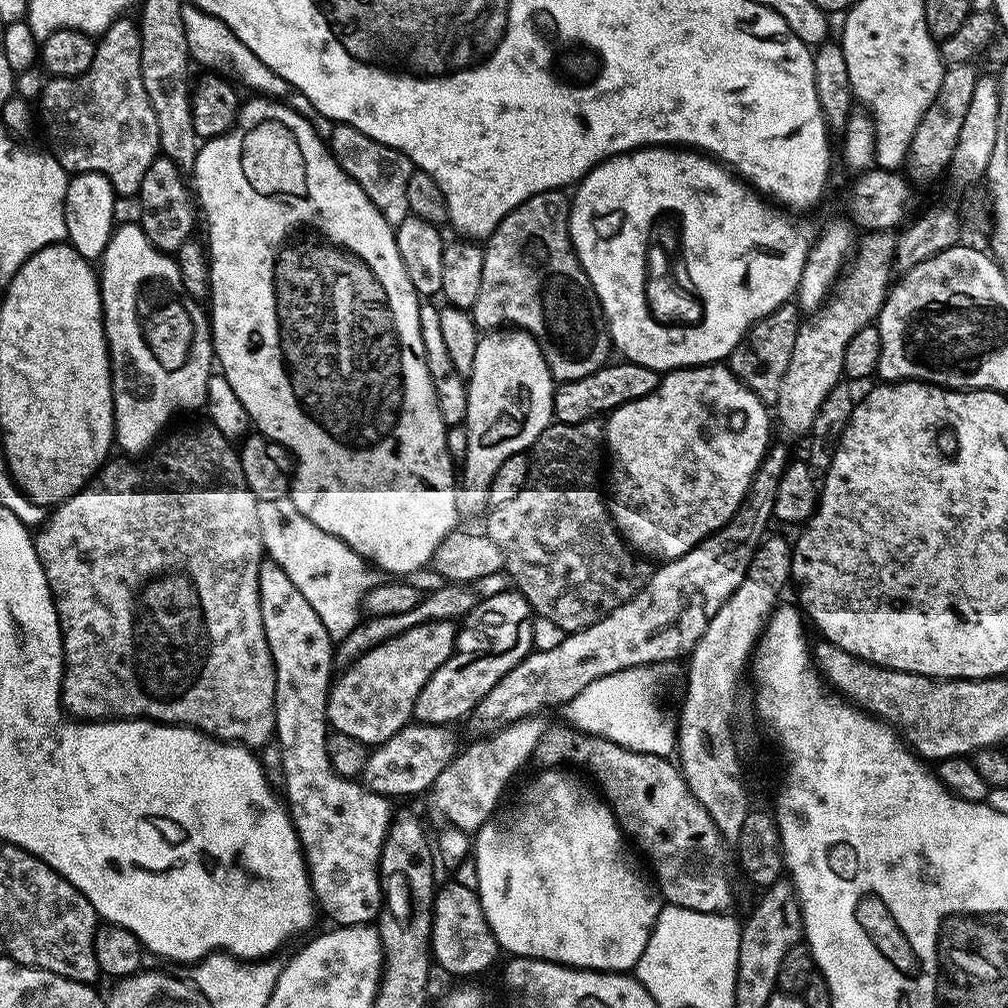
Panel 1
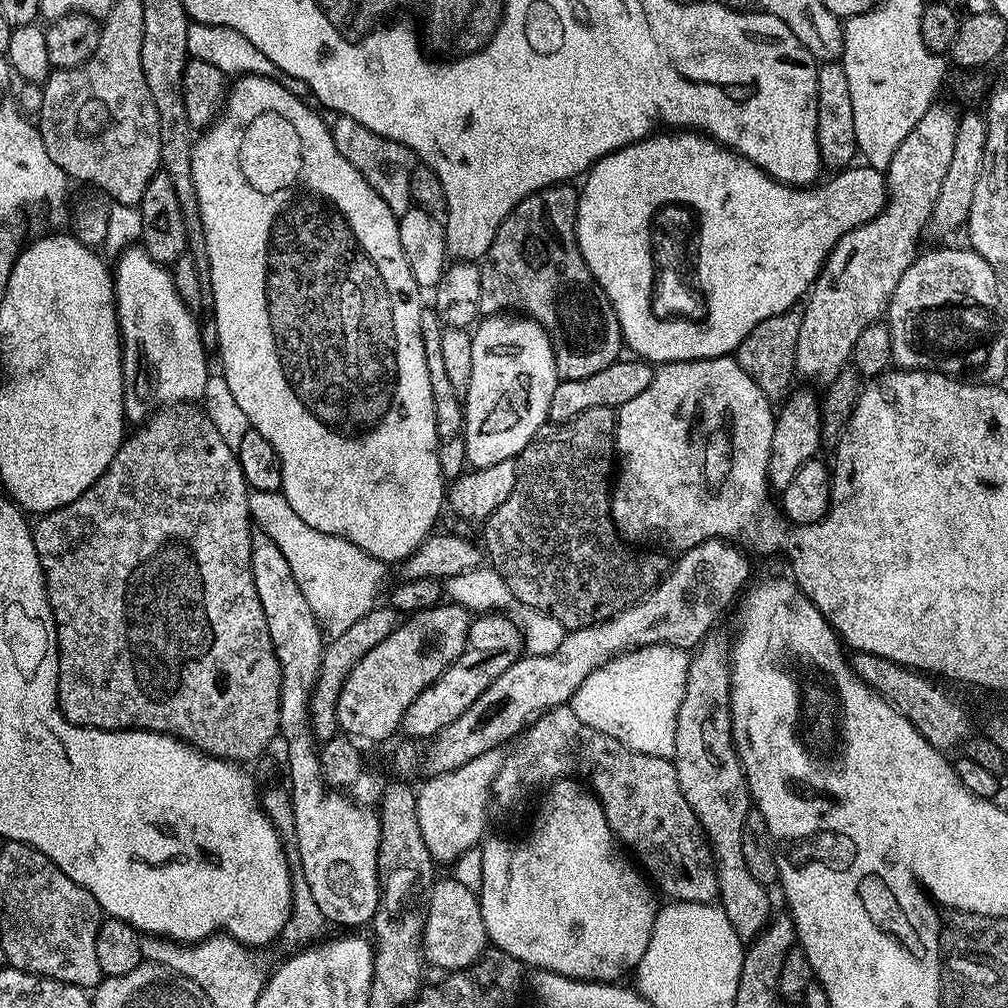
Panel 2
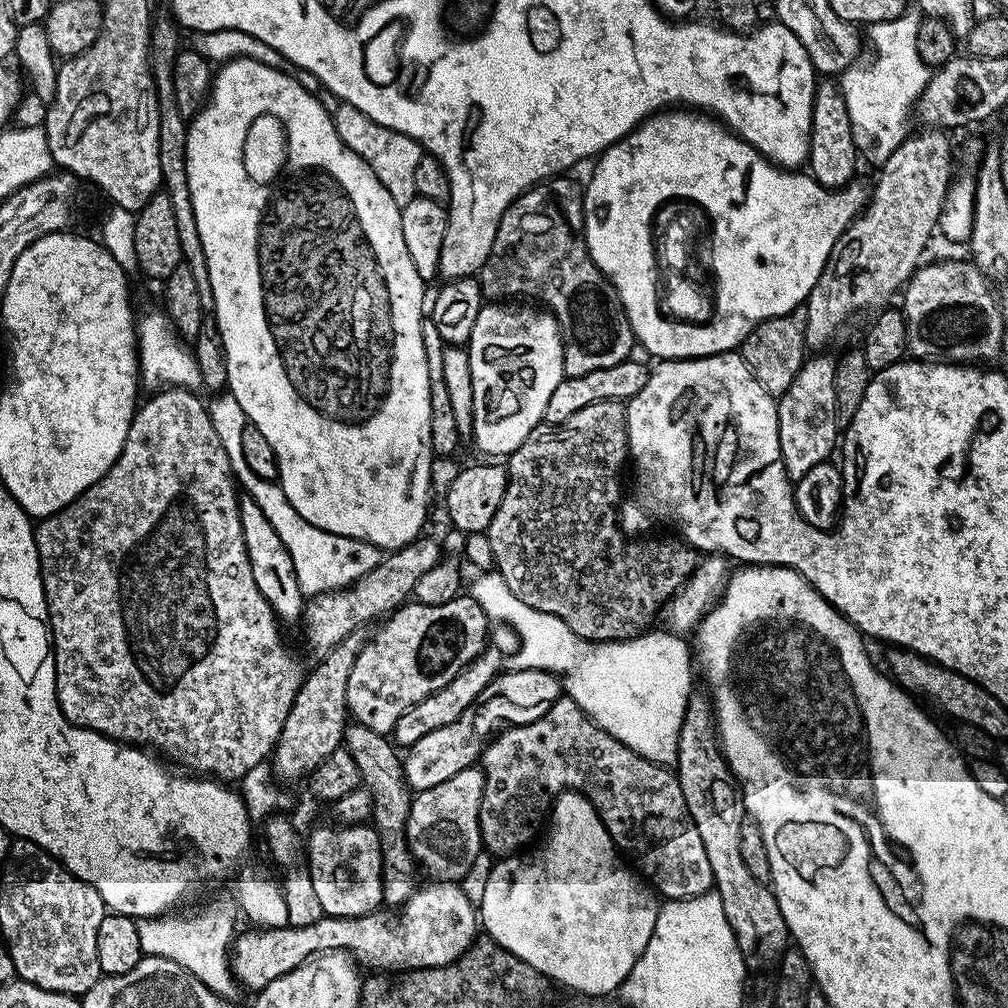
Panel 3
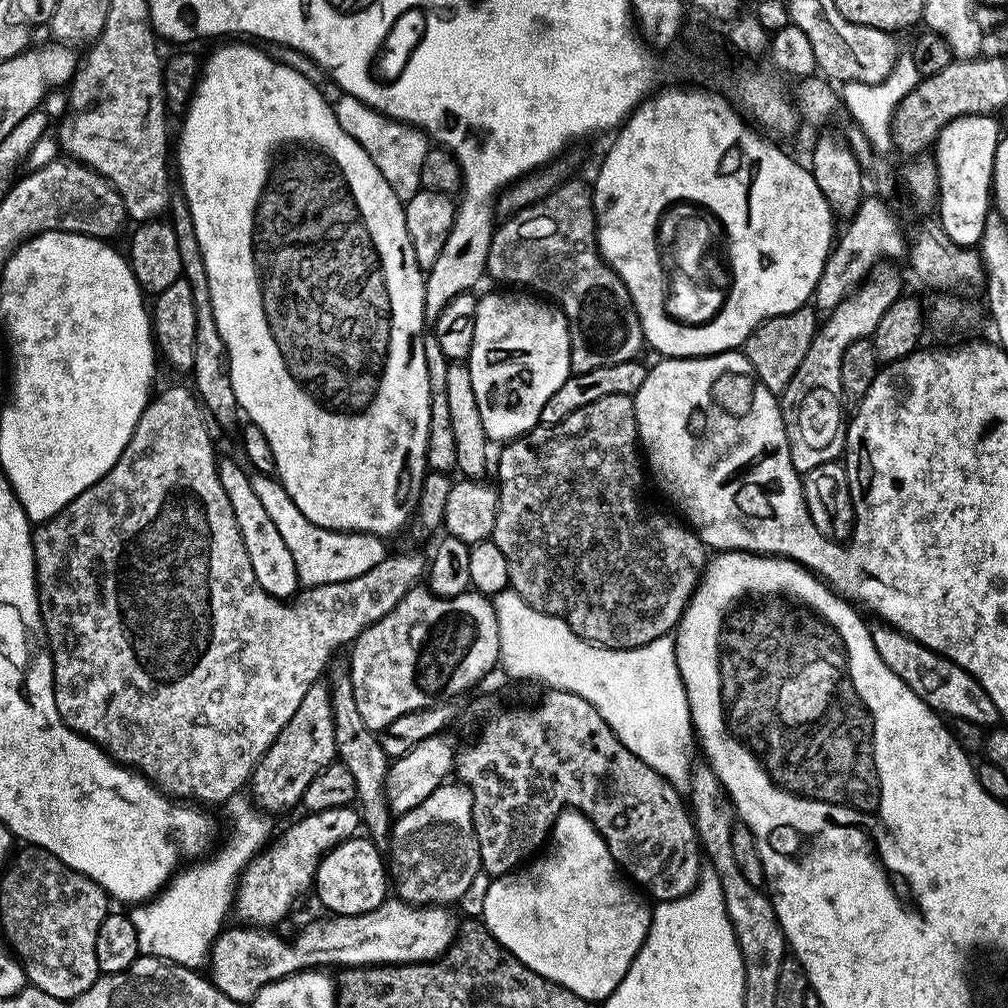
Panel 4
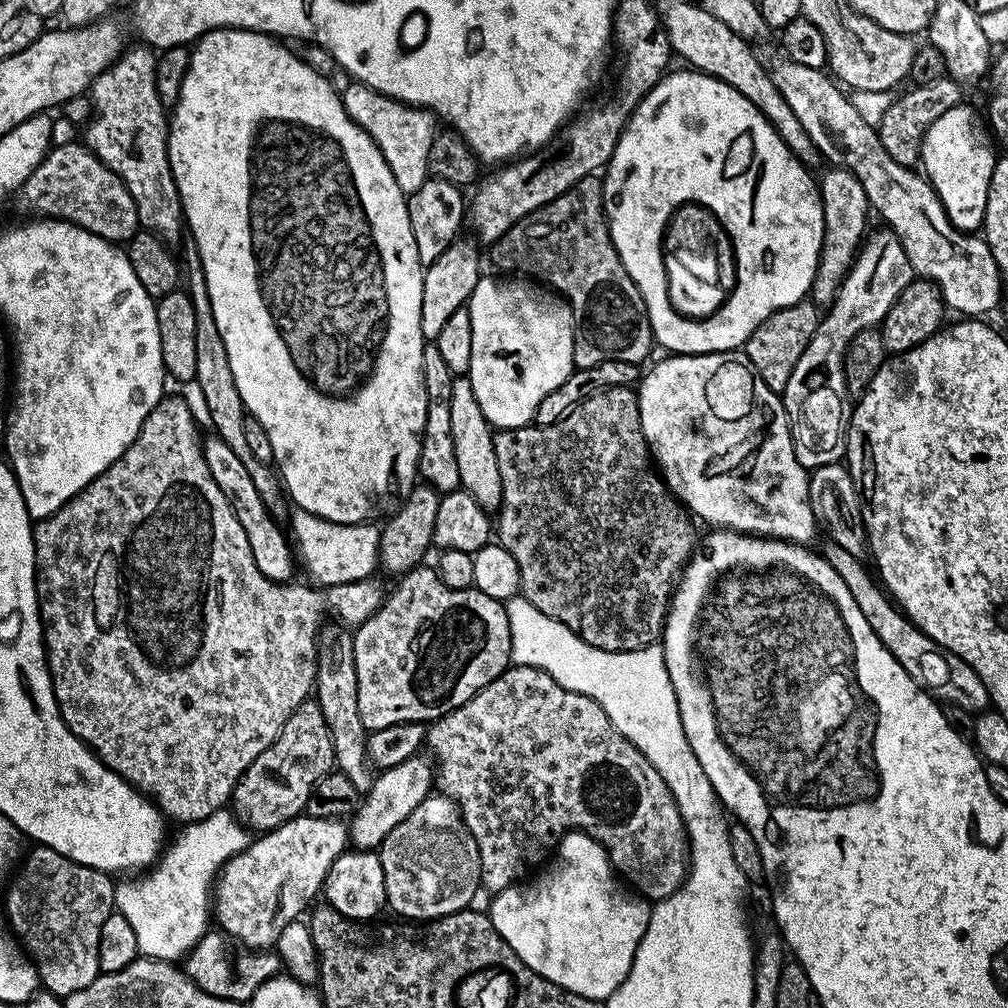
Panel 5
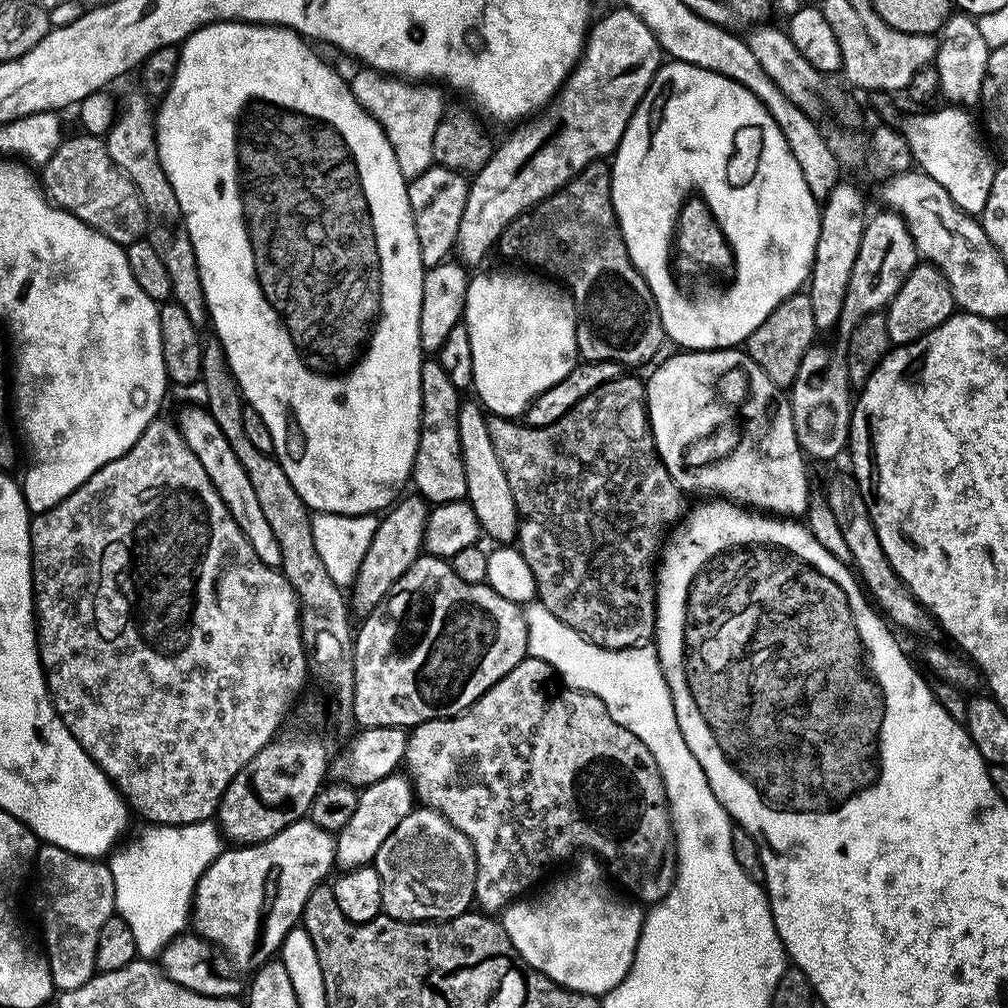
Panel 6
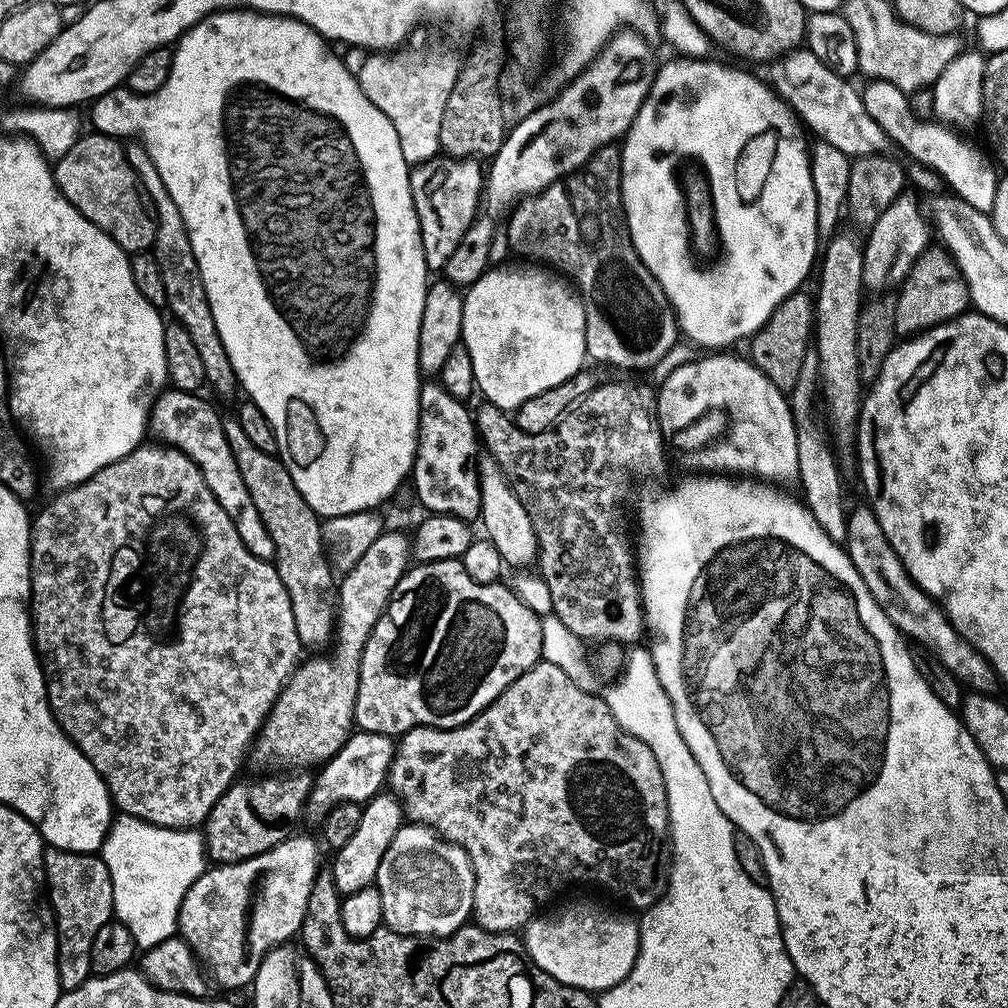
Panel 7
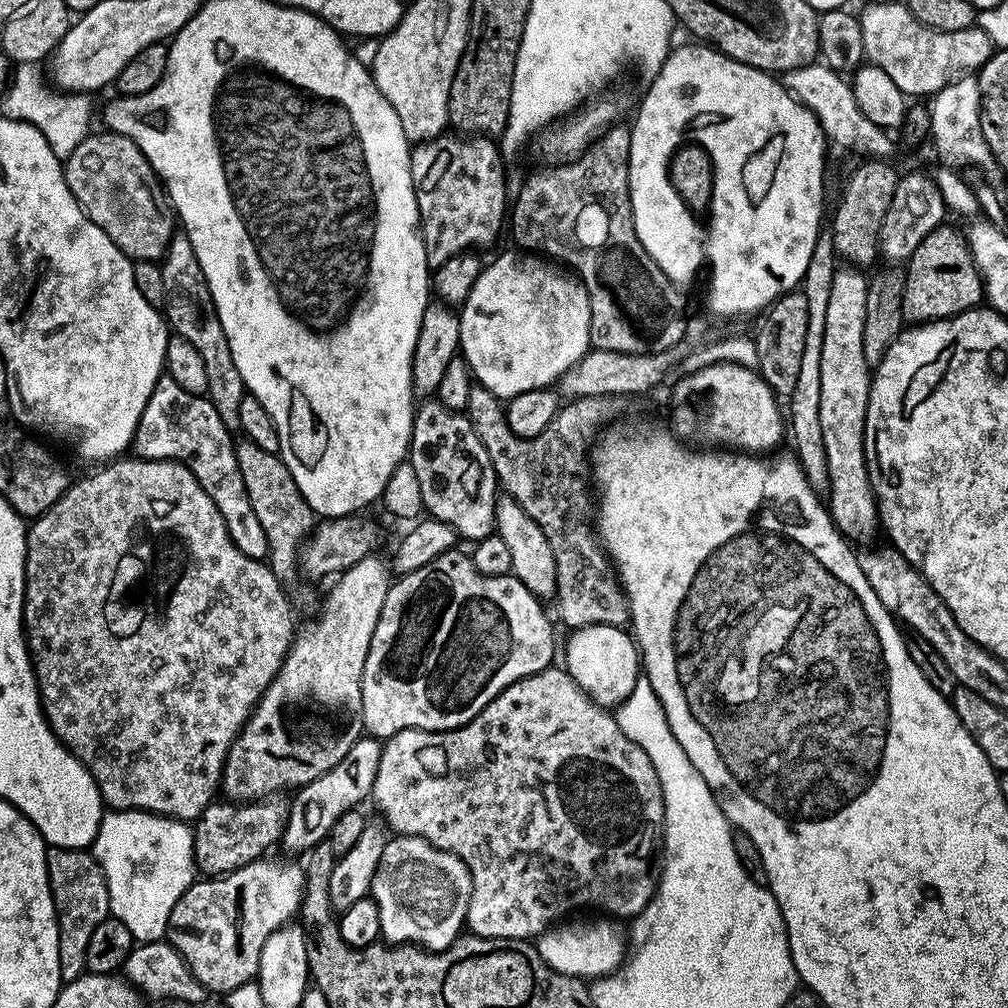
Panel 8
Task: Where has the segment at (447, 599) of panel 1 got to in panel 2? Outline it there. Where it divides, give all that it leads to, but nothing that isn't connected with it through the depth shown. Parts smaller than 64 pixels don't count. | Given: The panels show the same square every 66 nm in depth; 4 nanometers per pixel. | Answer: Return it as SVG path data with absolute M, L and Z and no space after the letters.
M385 604L371 608L360 620L354 622L340 636L325 643L322 656L322 666L319 667L319 678L316 679L315 688L312 691L309 708L311 710L311 722L313 735L319 741L329 740L339 731L337 722L338 695L342 686L354 666L366 656L366 654L390 636L400 623L400 613L391 605Z

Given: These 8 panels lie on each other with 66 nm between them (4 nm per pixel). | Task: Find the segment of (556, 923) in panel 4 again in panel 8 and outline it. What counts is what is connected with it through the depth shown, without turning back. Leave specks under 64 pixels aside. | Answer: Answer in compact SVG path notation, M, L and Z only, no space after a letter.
M615 919L576 920L573 924L560 922L538 937L535 946L550 968L567 976L599 978L609 976L626 959L626 932Z

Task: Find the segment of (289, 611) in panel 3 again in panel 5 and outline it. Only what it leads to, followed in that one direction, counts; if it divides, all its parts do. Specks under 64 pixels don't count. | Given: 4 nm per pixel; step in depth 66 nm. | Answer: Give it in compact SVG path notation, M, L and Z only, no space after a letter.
M212 434L209 437L209 440L207 437L203 441L206 466L210 466L210 474L214 474L214 482L218 482L218 490L222 490L222 494L226 494L238 522L242 522L242 530L246 530L246 538L250 538L250 554L254 554L254 562L258 562L258 570L262 570L262 574L271 580L277 582L291 581L293 579L292 556L294 558L294 548L289 537L286 532L286 537L284 537L283 530L276 525L279 524L277 517L273 516L262 502L262 498L254 486L254 481L250 478L249 472L246 471L246 466L242 466L242 458L238 458L238 454L234 454L234 450L230 450L230 446L226 446L226 442L222 442L220 436Z

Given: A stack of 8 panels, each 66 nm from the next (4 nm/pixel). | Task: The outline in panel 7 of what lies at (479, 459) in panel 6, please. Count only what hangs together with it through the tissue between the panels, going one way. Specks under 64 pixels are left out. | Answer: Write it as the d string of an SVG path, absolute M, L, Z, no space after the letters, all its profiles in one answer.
M490 458L479 461L480 469L480 515L479 523L484 523L483 535L497 547L503 563L512 570L524 570L538 560L536 531L530 522L530 514L526 514L526 506L518 502L510 482L502 474L498 462Z

